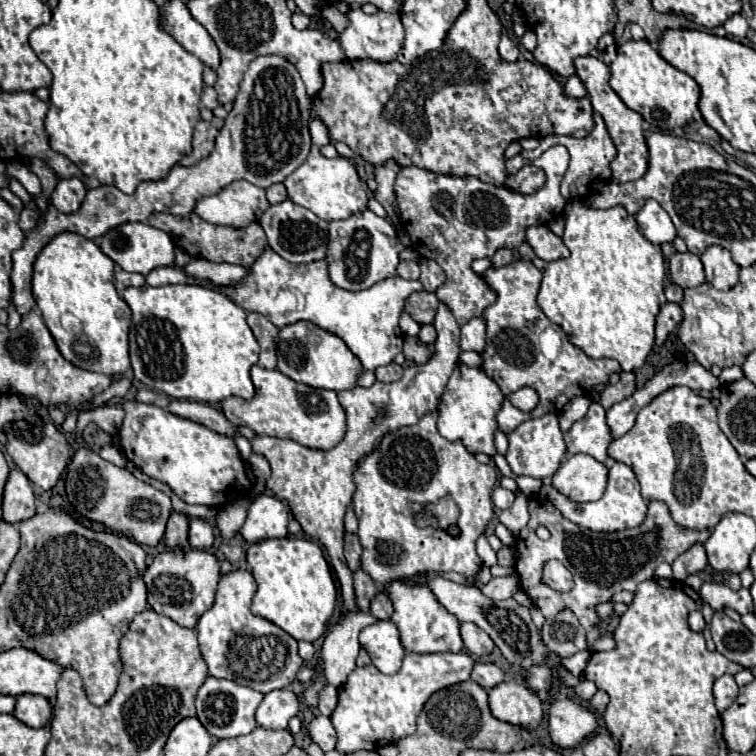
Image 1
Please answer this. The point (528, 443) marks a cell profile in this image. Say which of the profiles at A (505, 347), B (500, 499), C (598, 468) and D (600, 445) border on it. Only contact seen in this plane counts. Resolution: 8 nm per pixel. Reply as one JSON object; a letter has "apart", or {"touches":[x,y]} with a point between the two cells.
{"A":{"touches":[531,418]},"B":"apart","C":{"touches":[559,465]},"D":{"touches":[565,444]}}

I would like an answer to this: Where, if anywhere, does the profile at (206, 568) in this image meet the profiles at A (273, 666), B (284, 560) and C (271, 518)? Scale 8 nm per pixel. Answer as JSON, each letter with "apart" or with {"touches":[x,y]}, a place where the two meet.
{"A":{"touches":[213,602]},"B":"apart","C":"apart"}

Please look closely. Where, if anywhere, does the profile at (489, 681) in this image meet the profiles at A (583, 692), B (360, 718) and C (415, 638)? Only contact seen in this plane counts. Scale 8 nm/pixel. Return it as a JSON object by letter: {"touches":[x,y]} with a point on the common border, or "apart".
{"A":"apart","B":{"touches":[471,670]},"C":"apart"}

